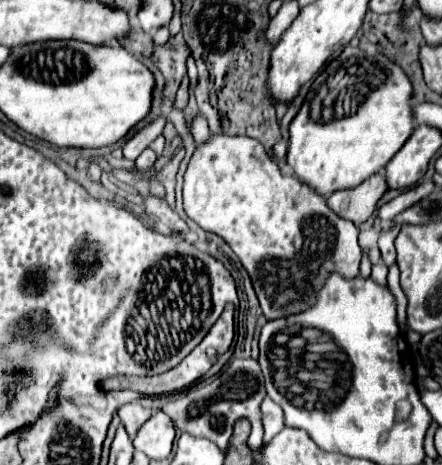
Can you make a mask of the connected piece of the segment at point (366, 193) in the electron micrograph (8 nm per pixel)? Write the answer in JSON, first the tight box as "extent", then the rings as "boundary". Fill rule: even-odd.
{"extent":[326,174,388,224],"boundary":[[[374,174],[372,178],[364,180],[356,188],[334,192],[326,202],[338,216],[344,216],[344,218],[352,220],[354,224],[360,224],[372,216],[378,200],[382,198],[382,194],[386,190],[388,190],[388,186],[386,186],[384,176]]]}

